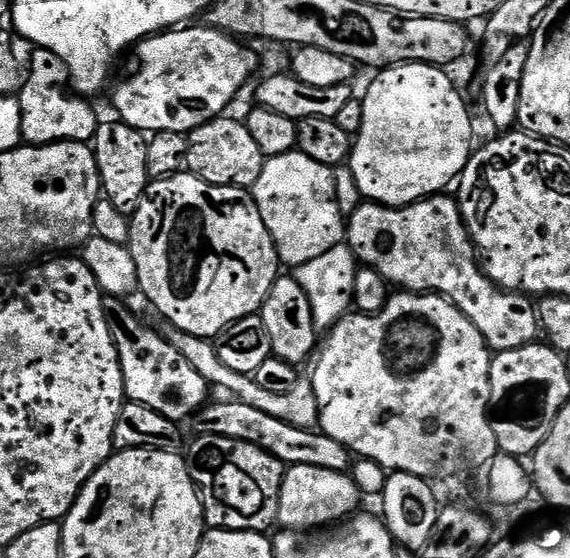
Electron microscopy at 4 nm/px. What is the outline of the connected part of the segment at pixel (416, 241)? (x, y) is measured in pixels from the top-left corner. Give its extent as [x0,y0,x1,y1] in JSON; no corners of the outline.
[345,194,540,352]

